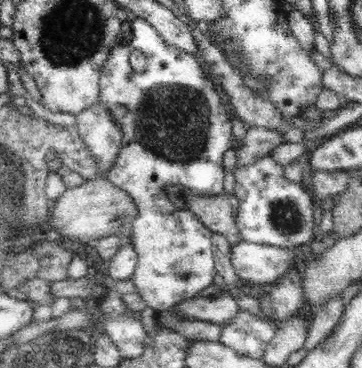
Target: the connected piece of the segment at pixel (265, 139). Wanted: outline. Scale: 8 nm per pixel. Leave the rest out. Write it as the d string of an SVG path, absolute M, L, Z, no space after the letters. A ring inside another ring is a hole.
M247 128L245 143L236 151L236 167L255 163L267 157L279 145L285 143L279 132L264 128Z

